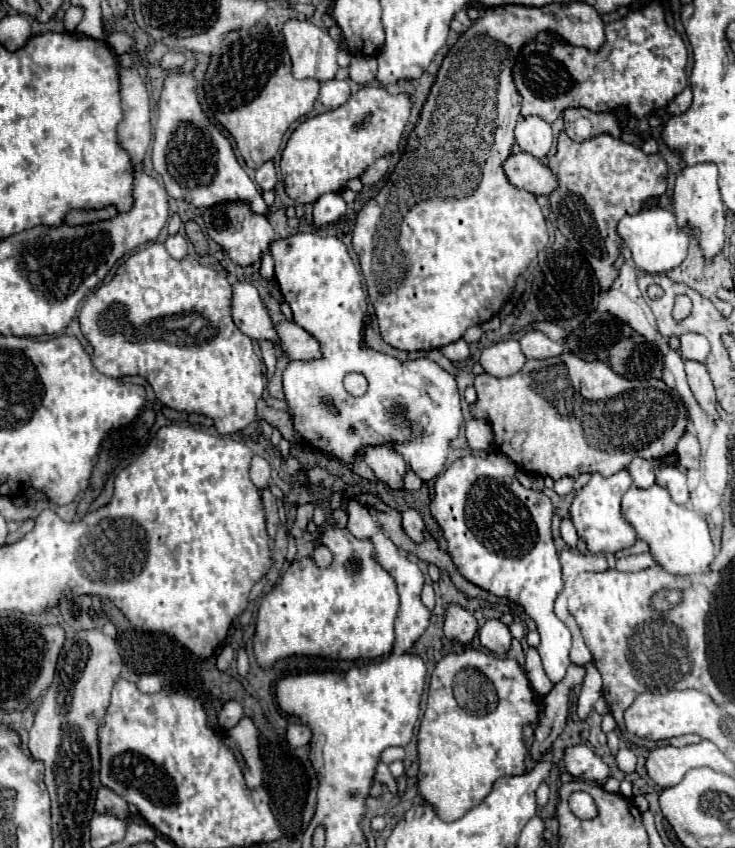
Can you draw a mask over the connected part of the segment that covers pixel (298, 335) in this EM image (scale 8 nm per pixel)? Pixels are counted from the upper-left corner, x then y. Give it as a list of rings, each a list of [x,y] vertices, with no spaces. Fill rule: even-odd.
[[[281,322],[275,324],[277,336],[279,336],[279,348],[289,360],[313,360],[321,358],[317,340],[307,334],[301,326],[295,322]]]

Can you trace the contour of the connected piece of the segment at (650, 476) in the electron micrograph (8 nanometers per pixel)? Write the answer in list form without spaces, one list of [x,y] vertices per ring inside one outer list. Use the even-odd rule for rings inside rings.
[[[633,458],[633,462],[627,466],[627,470],[637,488],[649,488],[655,484],[655,472],[653,472],[653,466],[649,460]]]

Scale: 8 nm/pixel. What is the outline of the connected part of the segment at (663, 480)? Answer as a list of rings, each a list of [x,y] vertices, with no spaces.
[[[665,466],[657,472],[657,484],[667,488],[673,502],[687,504],[689,502],[689,490],[685,484],[685,474],[677,466]]]

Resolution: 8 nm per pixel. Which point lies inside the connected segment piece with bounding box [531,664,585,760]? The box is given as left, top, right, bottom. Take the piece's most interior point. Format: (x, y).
(554, 712)

